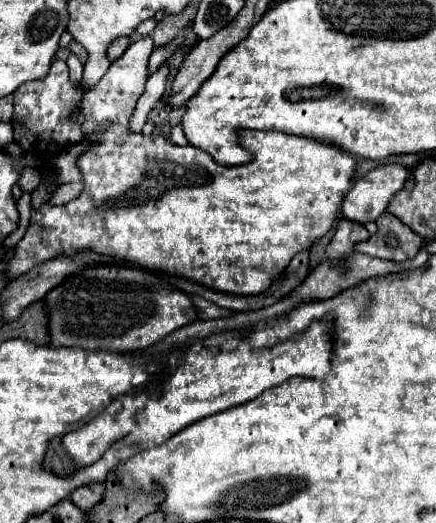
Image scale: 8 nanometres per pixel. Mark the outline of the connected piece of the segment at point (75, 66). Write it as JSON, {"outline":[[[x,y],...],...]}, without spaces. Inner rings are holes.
{"outline":[[[70,54],[72,58],[68,60],[68,68],[70,68],[70,78],[72,82],[80,82],[82,80],[82,62],[76,58],[76,54]]]}

